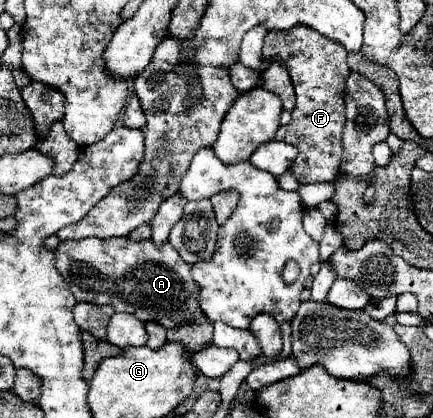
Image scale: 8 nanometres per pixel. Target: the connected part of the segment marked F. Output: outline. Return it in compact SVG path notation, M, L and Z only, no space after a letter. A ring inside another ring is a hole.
M297 24L289 30L271 30L265 36L263 46L263 66L261 70L271 62L281 62L293 80L297 104L291 112L291 120L285 126L285 142L297 146L299 154L291 164L293 176L301 184L309 182L333 182L339 176L339 164L341 164L341 130L345 124L345 108L343 108L343 84L347 76L351 74L347 64L347 50L341 48L341 44L331 44L325 36L319 36L319 32L313 32L313 28L307 28L305 24Z

